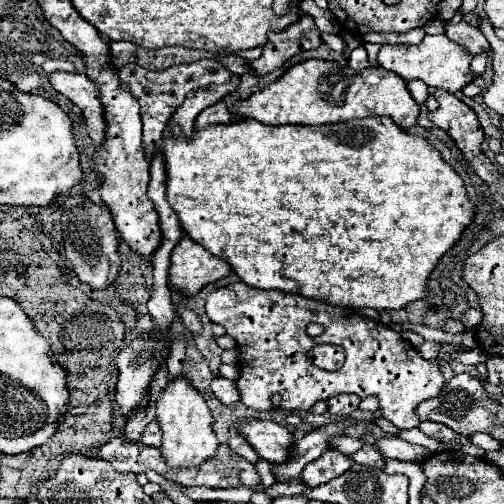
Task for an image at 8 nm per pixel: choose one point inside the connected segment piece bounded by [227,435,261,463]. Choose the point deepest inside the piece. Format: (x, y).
(236, 444)

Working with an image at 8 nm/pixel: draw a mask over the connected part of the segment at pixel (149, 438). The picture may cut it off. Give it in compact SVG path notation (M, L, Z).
M155 419L141 433L141 443L149 445L149 447L159 447L161 445L161 429L159 429L159 423Z

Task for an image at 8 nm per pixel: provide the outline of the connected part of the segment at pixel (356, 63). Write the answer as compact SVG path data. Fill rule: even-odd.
M363 47L353 49L353 53L349 55L349 67L351 67L351 69L363 69L365 65L369 65L365 49L363 49Z

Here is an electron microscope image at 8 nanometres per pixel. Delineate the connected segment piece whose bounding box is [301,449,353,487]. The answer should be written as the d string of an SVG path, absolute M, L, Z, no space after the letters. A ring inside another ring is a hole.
M327 449L323 453L323 457L311 461L303 473L301 473L301 481L309 487L317 487L323 483L329 483L331 479L343 475L347 469L353 467L353 459L347 455L341 455L333 449Z

